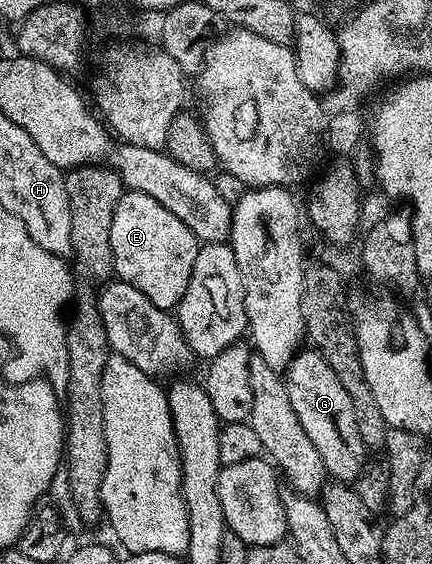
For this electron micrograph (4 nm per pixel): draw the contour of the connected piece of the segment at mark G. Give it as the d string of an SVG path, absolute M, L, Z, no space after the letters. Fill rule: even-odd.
M306 347L294 356L284 378L292 409L311 438L312 445L319 450L327 474L335 482L355 482L368 462L368 448L360 437L360 429L357 428L352 399L345 392L344 385L332 367L315 348Z

